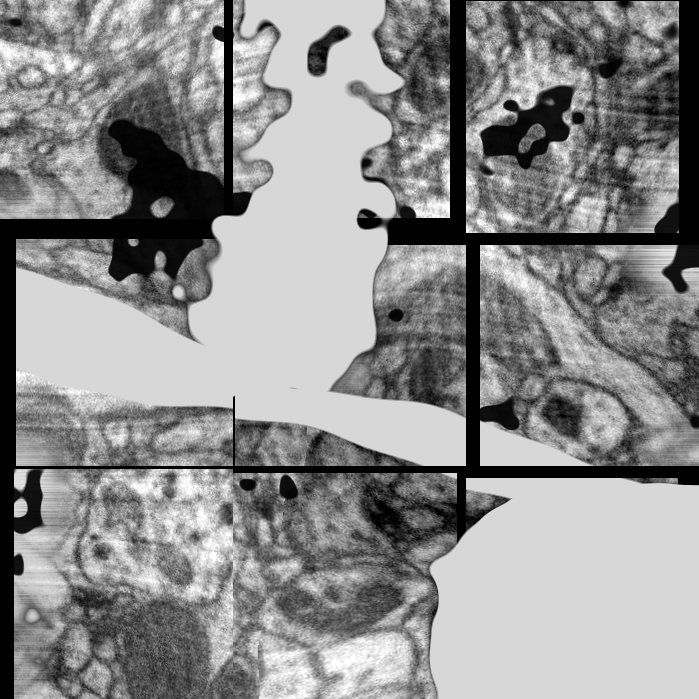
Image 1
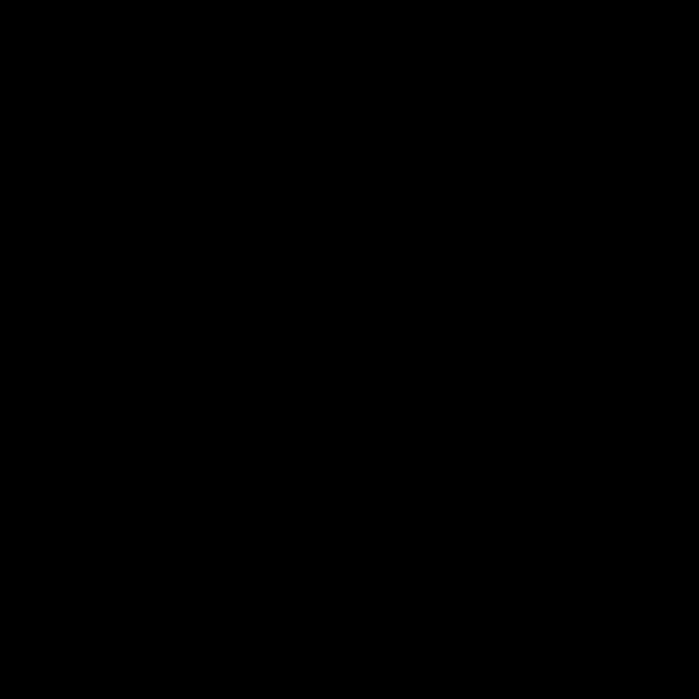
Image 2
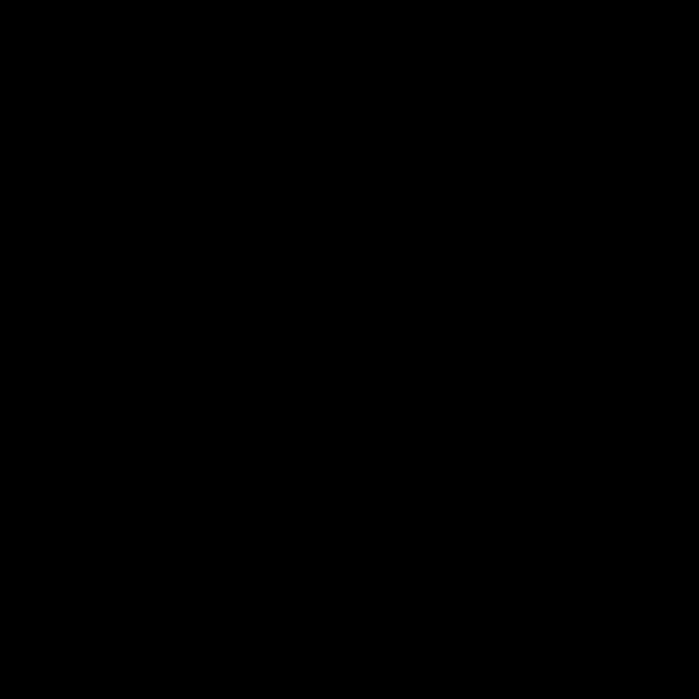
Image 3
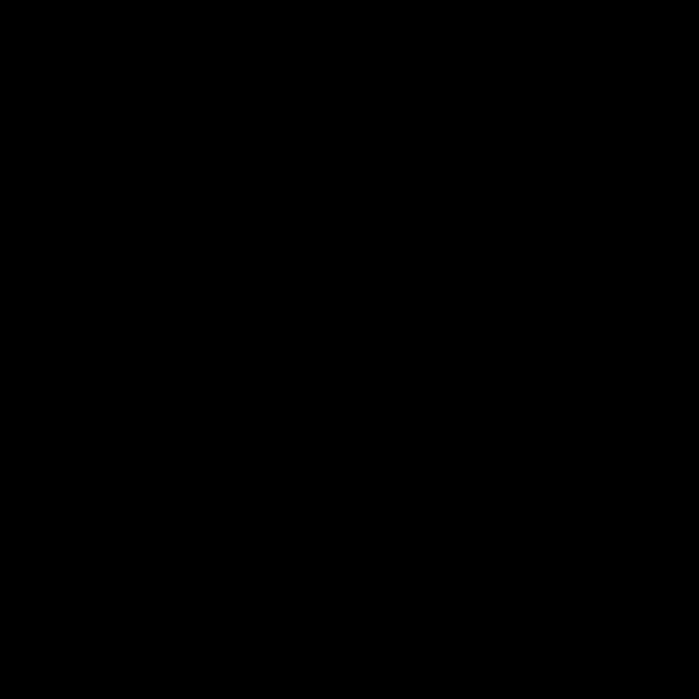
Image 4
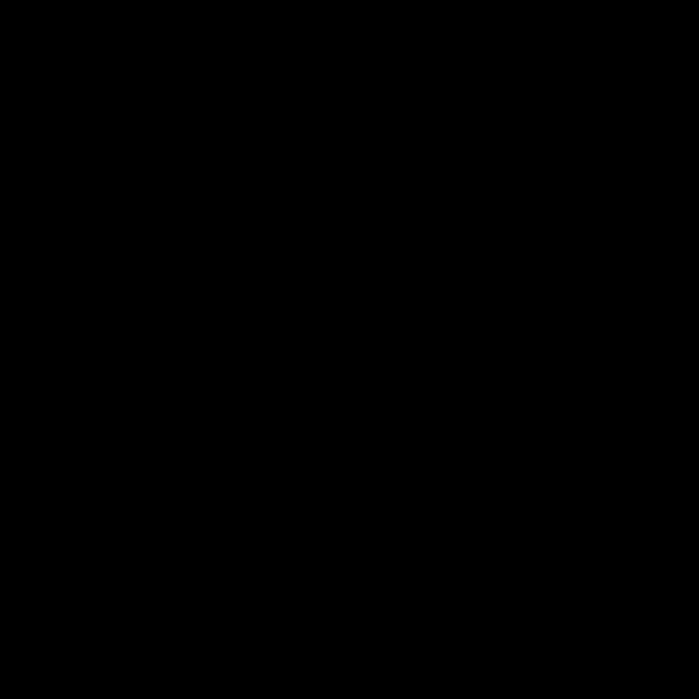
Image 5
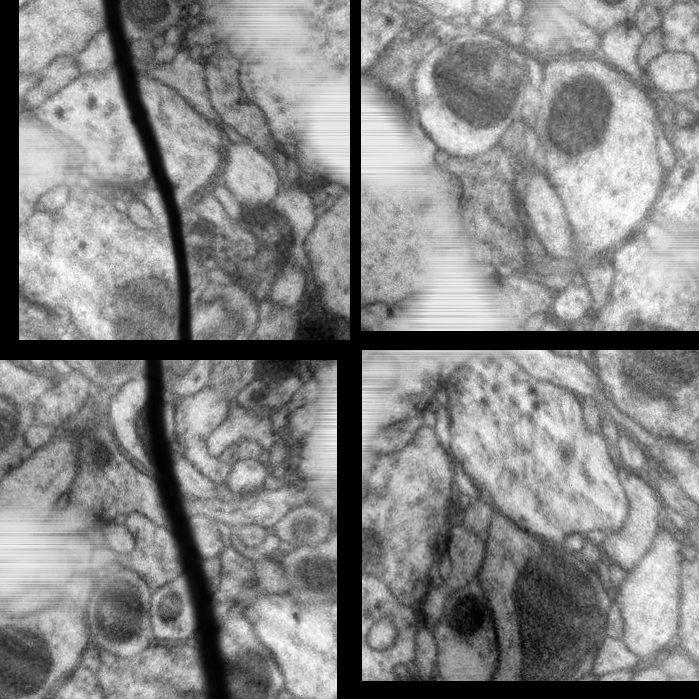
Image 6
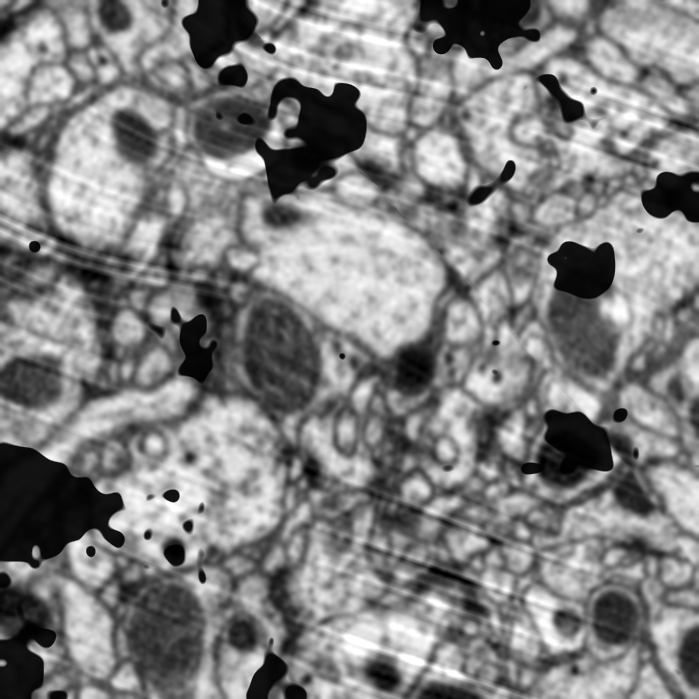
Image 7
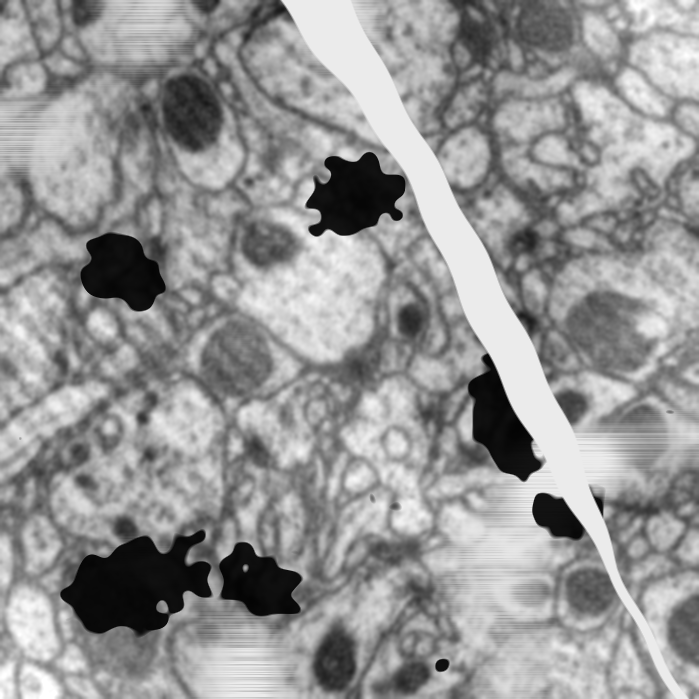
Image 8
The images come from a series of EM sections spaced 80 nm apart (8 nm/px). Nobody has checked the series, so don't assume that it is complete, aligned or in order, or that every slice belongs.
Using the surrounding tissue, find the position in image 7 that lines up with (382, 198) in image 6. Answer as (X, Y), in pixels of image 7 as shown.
(329, 214)

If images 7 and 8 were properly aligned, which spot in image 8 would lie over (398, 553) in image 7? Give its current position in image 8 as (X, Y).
(348, 541)

